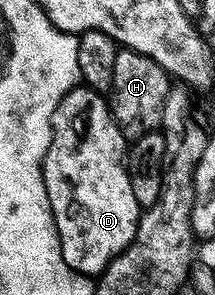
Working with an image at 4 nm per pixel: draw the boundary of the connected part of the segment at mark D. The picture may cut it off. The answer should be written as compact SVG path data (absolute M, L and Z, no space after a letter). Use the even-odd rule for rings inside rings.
M83 85L67 91L62 101L58 101L58 109L54 109L52 140L44 158L44 184L62 245L62 257L66 265L78 273L89 277L99 276L108 268L108 262L117 259L134 241L142 209L138 205L138 197L134 197L134 189L130 189L125 163L126 140L120 126L112 122L109 100L101 92ZM95 123L108 127L108 151L96 151L96 131L92 128Z

